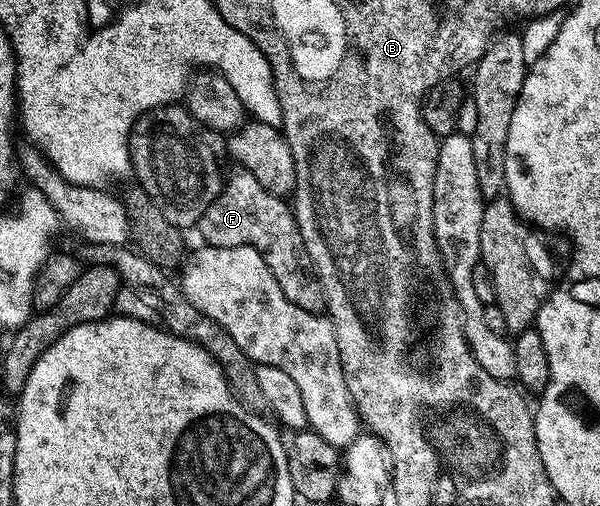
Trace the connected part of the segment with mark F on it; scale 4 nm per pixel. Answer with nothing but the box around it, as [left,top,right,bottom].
[196,169,326,313]

